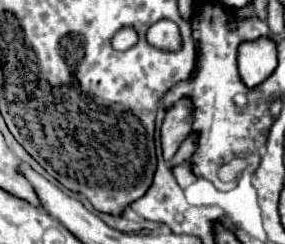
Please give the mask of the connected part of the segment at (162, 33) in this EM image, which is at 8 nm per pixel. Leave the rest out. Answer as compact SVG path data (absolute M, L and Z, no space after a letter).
M161 19L157 23L153 23L147 31L147 41L153 47L159 49L167 49L167 51L177 51L181 47L181 37L179 37L179 29L173 21L169 19Z

